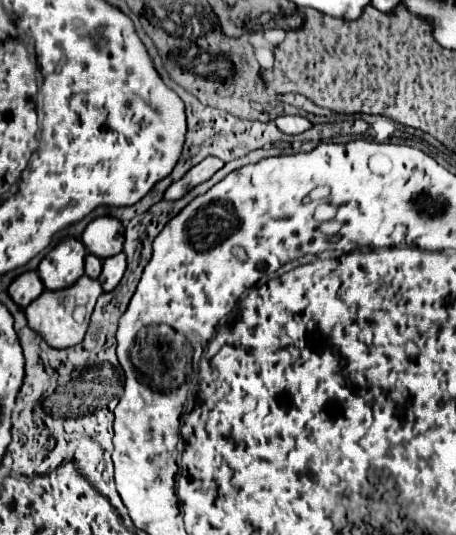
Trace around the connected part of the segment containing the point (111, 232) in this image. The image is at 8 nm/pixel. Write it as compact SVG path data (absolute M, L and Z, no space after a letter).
M110 215L96 217L86 225L82 233L82 243L90 253L94 253L100 259L112 257L122 251L124 225L120 219L114 219Z

